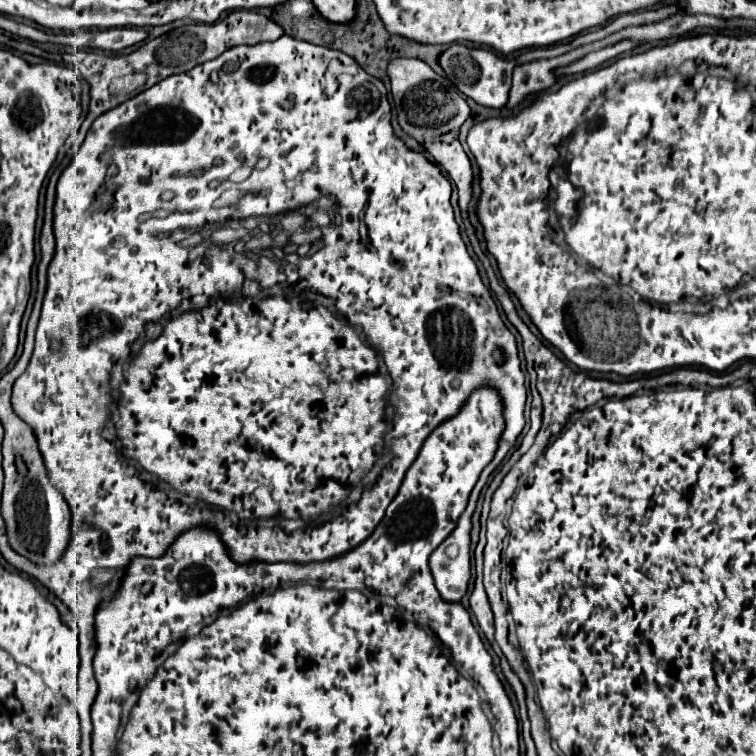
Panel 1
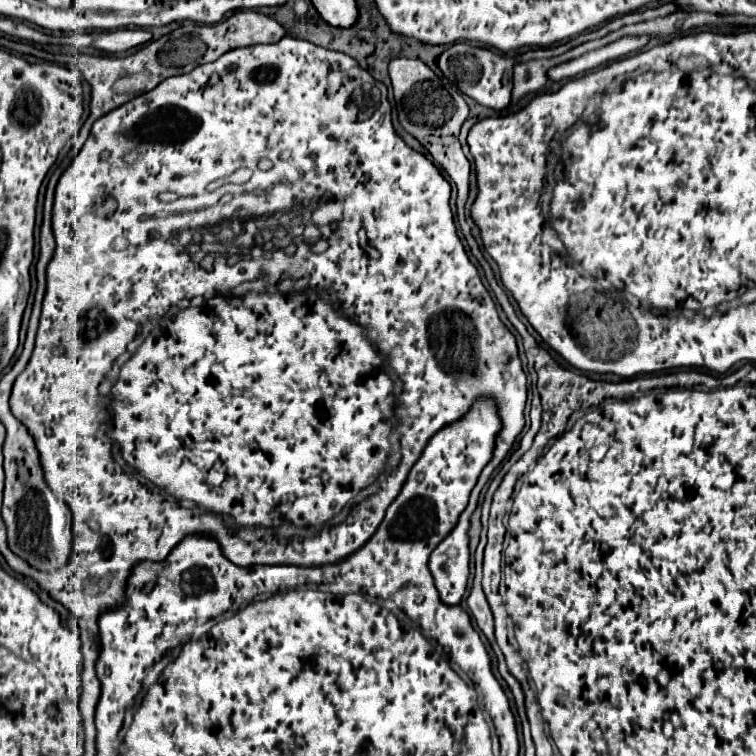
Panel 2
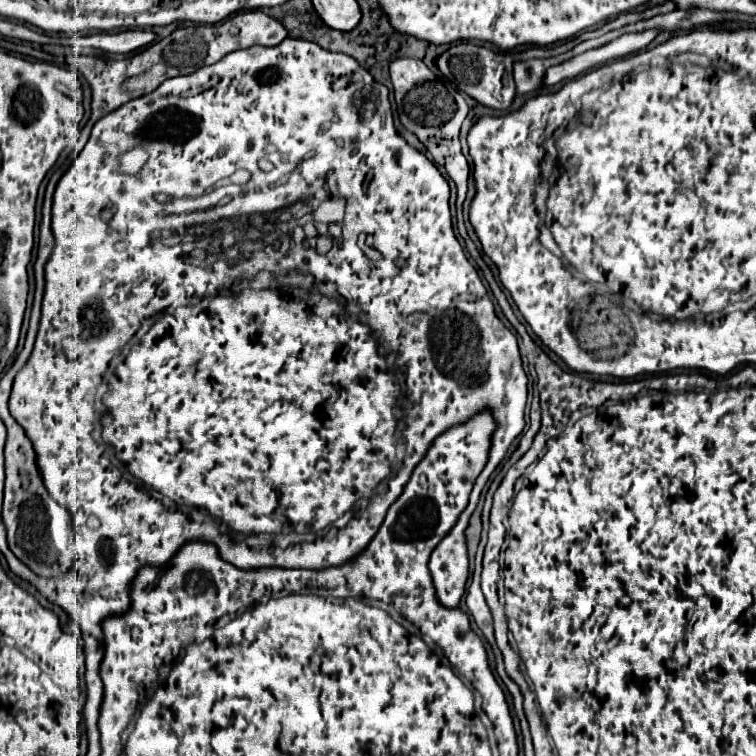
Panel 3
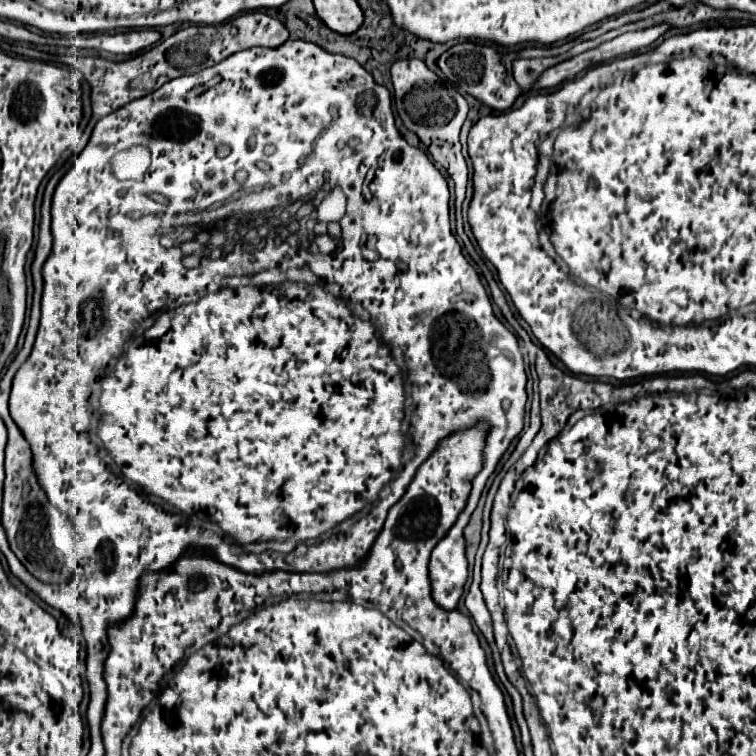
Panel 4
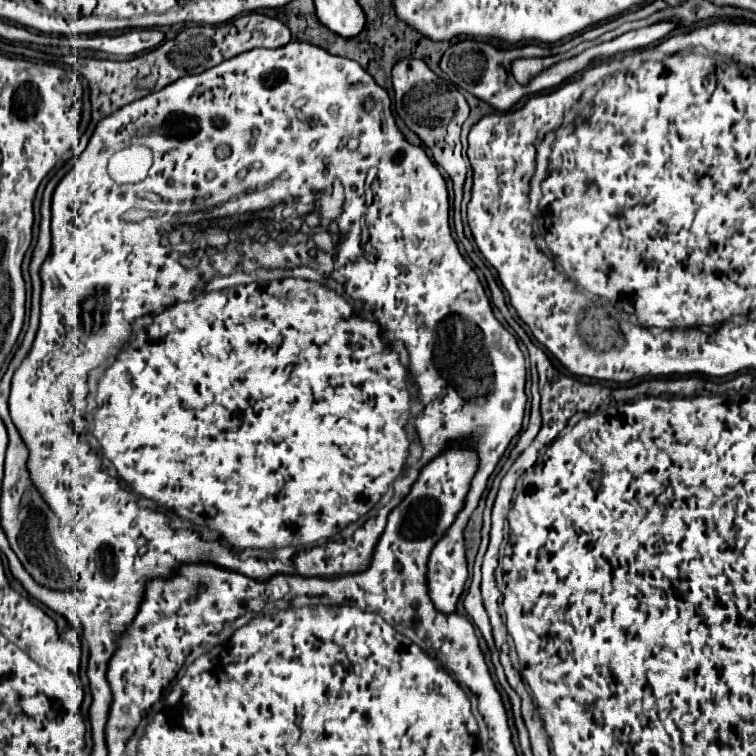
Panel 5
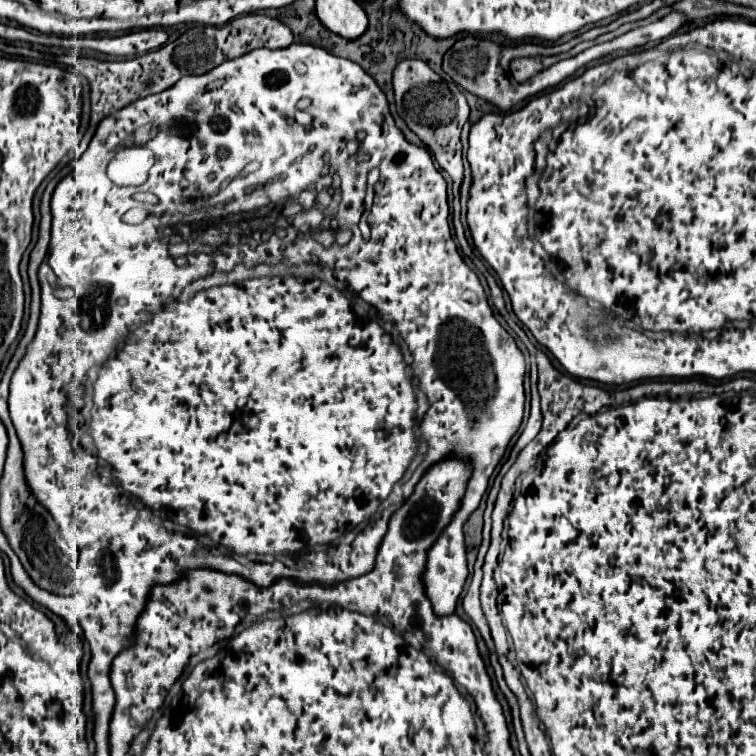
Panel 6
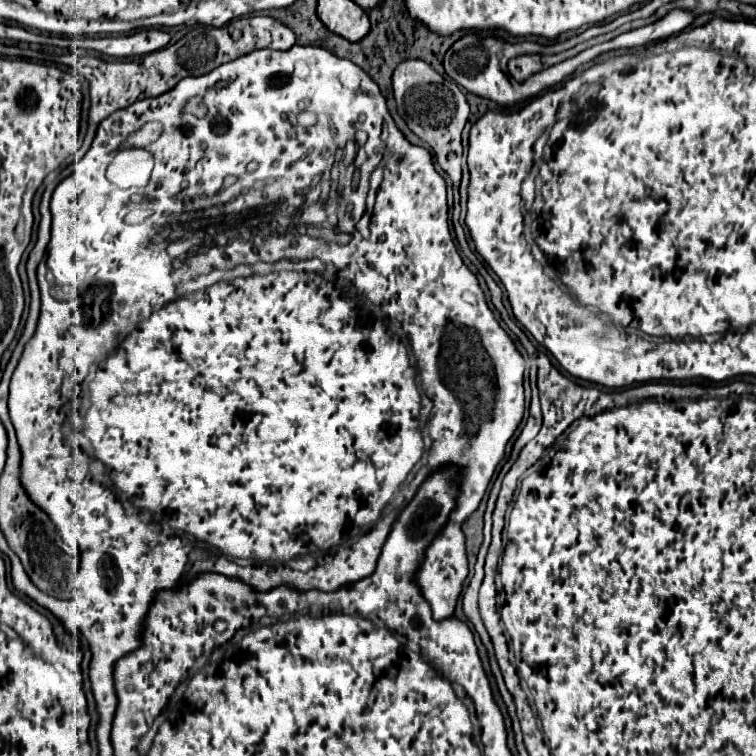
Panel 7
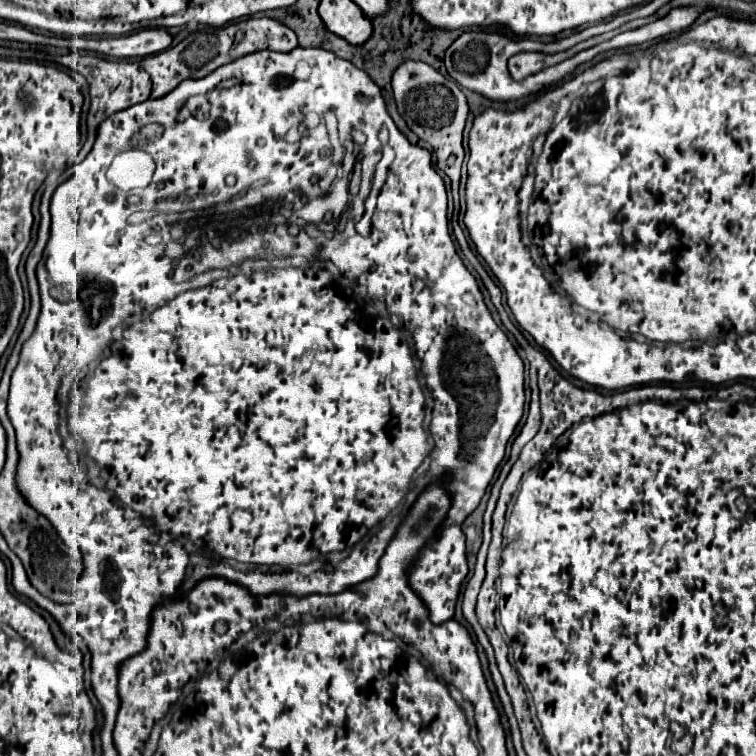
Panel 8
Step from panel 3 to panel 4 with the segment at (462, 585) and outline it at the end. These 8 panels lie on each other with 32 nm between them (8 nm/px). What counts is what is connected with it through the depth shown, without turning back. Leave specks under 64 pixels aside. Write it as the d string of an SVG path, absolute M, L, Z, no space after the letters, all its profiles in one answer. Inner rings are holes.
M464 520L450 528L450 532L442 538L442 546L436 546L430 556L432 596L436 604L446 610L454 610L458 606L468 580L466 546L464 536L460 536L460 528L466 528Z

